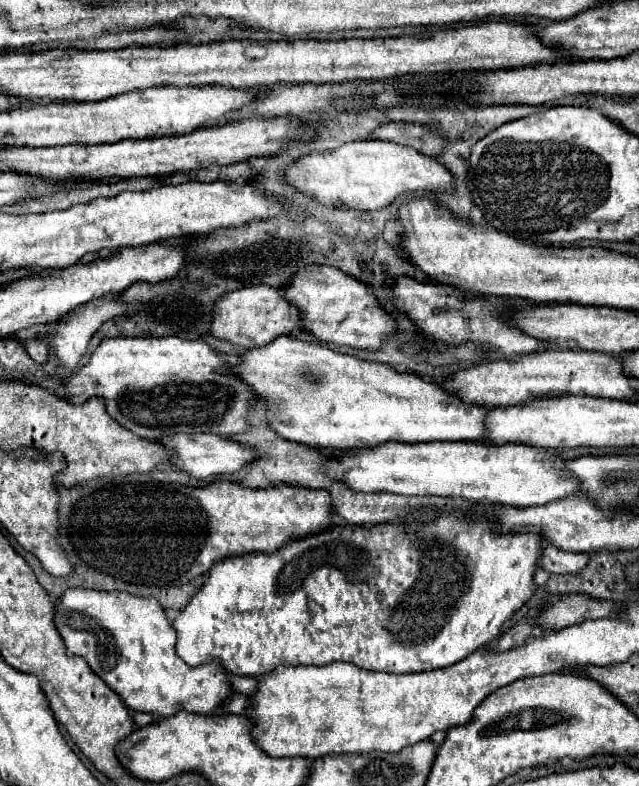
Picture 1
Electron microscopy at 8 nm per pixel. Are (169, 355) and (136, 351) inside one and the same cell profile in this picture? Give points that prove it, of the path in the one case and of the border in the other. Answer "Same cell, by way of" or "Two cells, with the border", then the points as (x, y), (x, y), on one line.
Same cell, by way of (171, 358)

